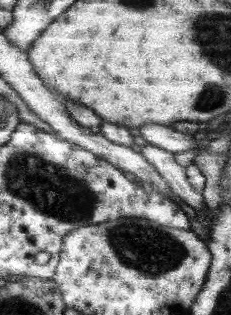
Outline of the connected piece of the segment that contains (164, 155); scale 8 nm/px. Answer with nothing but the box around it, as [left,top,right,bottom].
[141,144,208,211]

